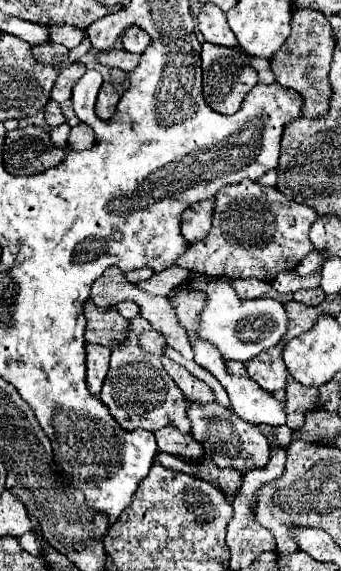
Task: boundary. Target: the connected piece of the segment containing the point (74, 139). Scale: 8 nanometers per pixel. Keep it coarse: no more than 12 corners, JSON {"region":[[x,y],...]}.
{"region":[[88,124],[70,130],[68,144],[72,150],[94,146],[94,132]]}

